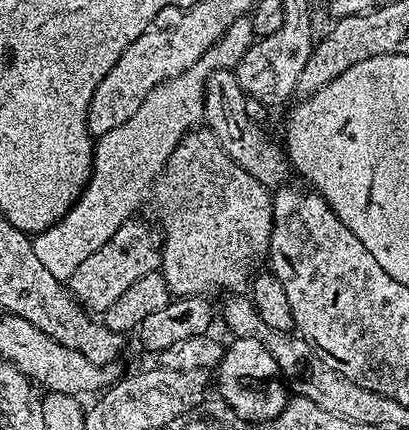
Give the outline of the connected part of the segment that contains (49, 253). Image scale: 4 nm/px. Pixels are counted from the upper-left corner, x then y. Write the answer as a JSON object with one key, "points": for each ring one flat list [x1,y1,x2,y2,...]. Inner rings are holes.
{"points":[[244,19,236,21,215,45,209,47,206,55,194,63,194,67,154,87,154,91,146,95,142,107,138,107,138,111,134,111,134,115,126,119,122,127,114,127,106,135,95,138,92,176,88,179,87,187,62,220,31,238,39,262,51,276,59,279,72,277,78,263,94,255,94,251,109,241,122,223,130,220,135,214,132,212,143,203,144,196,147,193,149,196,156,178,166,167,180,140,203,122,204,85,208,82,208,76,215,69,232,69,233,59,246,52,249,44,249,22]]}

